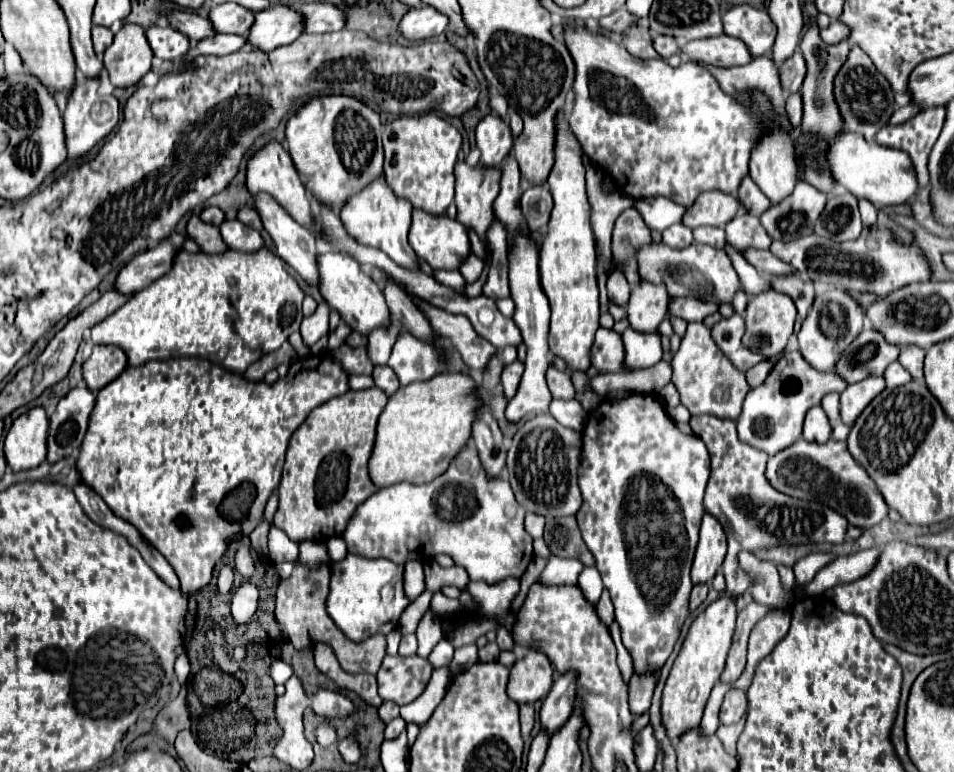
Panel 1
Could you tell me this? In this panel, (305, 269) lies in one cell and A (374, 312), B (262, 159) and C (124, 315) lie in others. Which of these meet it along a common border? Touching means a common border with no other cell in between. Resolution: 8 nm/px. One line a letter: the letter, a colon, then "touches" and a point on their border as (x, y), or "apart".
A: touches (317, 270)
B: touches (284, 210)
C: touches (282, 260)

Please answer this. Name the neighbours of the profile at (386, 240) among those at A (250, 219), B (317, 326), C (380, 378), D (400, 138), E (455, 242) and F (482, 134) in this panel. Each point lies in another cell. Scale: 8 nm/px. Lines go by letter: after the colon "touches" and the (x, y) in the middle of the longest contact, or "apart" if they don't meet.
A: apart
B: apart
C: apart
D: touches (397, 194)
E: touches (408, 233)
F: apart

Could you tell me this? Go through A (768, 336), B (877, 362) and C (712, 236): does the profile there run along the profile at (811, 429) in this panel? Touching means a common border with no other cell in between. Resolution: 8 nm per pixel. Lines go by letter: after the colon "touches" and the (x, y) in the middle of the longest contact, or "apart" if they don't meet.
A: apart
B: apart
C: apart

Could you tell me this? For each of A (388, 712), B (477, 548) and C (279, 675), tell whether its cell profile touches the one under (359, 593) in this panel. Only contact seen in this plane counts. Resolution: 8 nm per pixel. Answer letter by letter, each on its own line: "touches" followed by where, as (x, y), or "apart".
A: apart
B: touches (376, 557)
C: apart

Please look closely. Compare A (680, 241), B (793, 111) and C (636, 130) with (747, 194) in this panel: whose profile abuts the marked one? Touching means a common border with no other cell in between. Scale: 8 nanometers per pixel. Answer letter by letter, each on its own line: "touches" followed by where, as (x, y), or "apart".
A: apart
B: apart
C: touches (740, 182)

